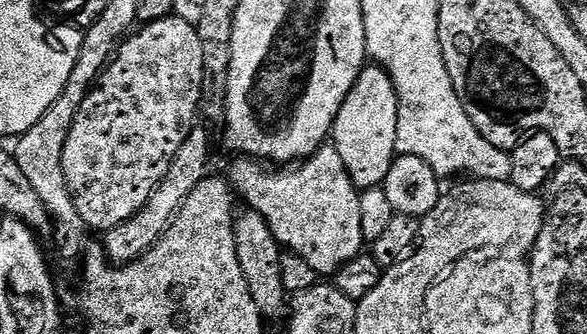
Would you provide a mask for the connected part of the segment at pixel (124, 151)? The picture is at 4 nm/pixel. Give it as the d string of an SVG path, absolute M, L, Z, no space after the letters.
M178 18L161 19L135 30L114 52L98 82L88 97L84 97L76 121L72 121L72 133L64 141L64 181L68 181L68 193L72 193L76 213L80 213L91 232L116 229L116 225L145 209L148 197L152 197L176 153L180 153L180 145L184 145L191 129L199 122L204 48L200 46L197 26L191 20L189 23Z

